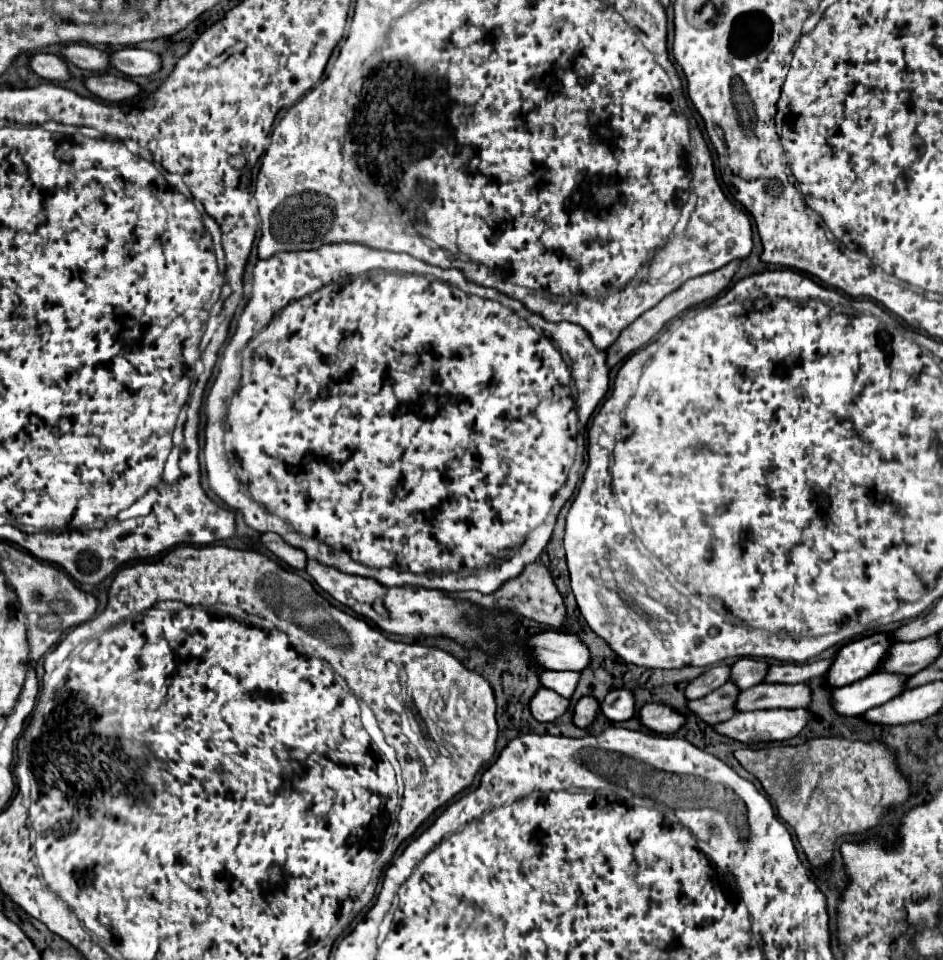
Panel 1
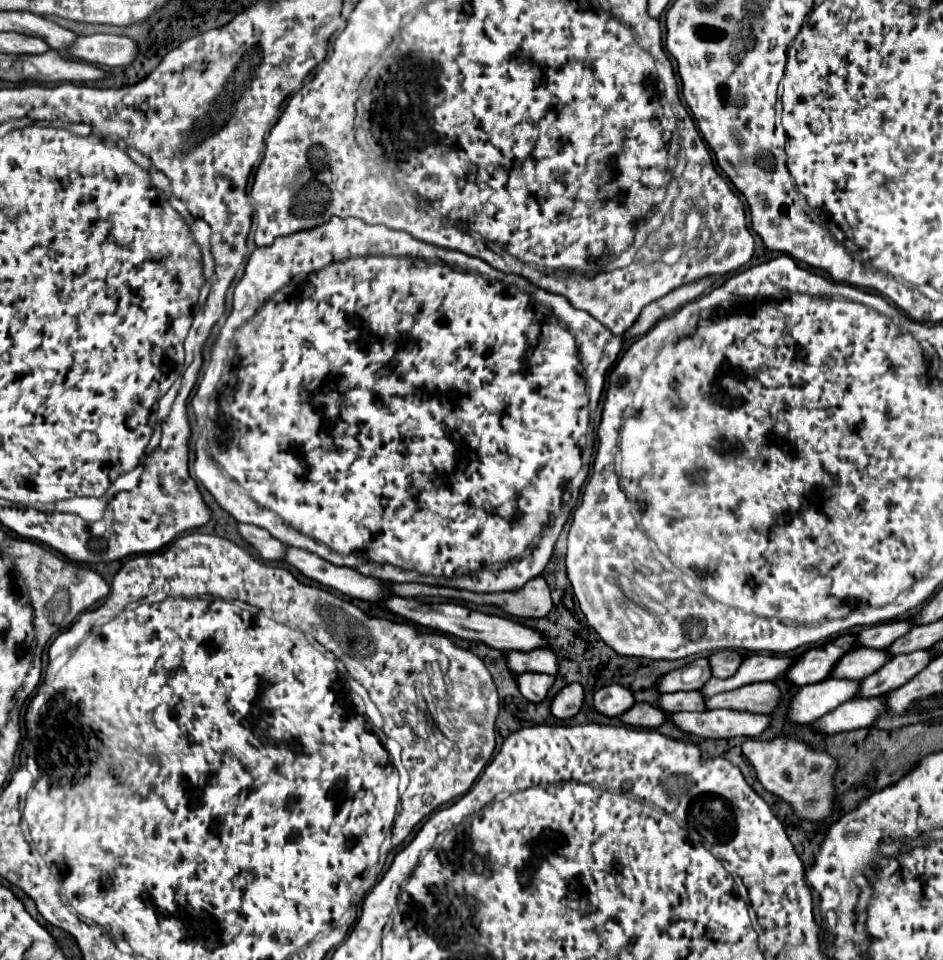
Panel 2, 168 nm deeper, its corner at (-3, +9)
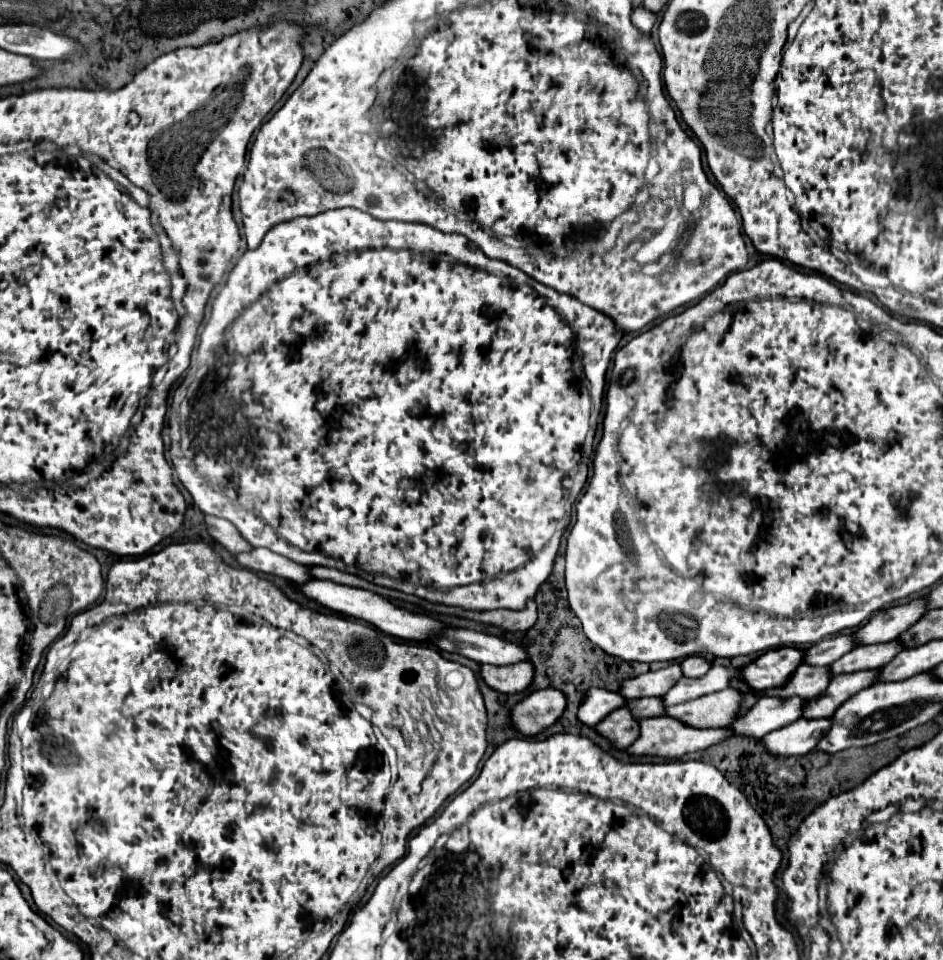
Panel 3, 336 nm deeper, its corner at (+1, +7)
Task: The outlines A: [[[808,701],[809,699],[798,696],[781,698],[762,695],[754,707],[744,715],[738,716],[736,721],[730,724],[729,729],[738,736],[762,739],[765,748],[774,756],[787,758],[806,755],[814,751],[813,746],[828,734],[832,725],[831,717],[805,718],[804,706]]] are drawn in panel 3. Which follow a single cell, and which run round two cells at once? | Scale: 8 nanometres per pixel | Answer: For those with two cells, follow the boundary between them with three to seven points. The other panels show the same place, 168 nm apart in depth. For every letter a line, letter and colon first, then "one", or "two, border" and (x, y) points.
A: two, border (802, 716), (782, 728), (768, 732), (761, 738)

